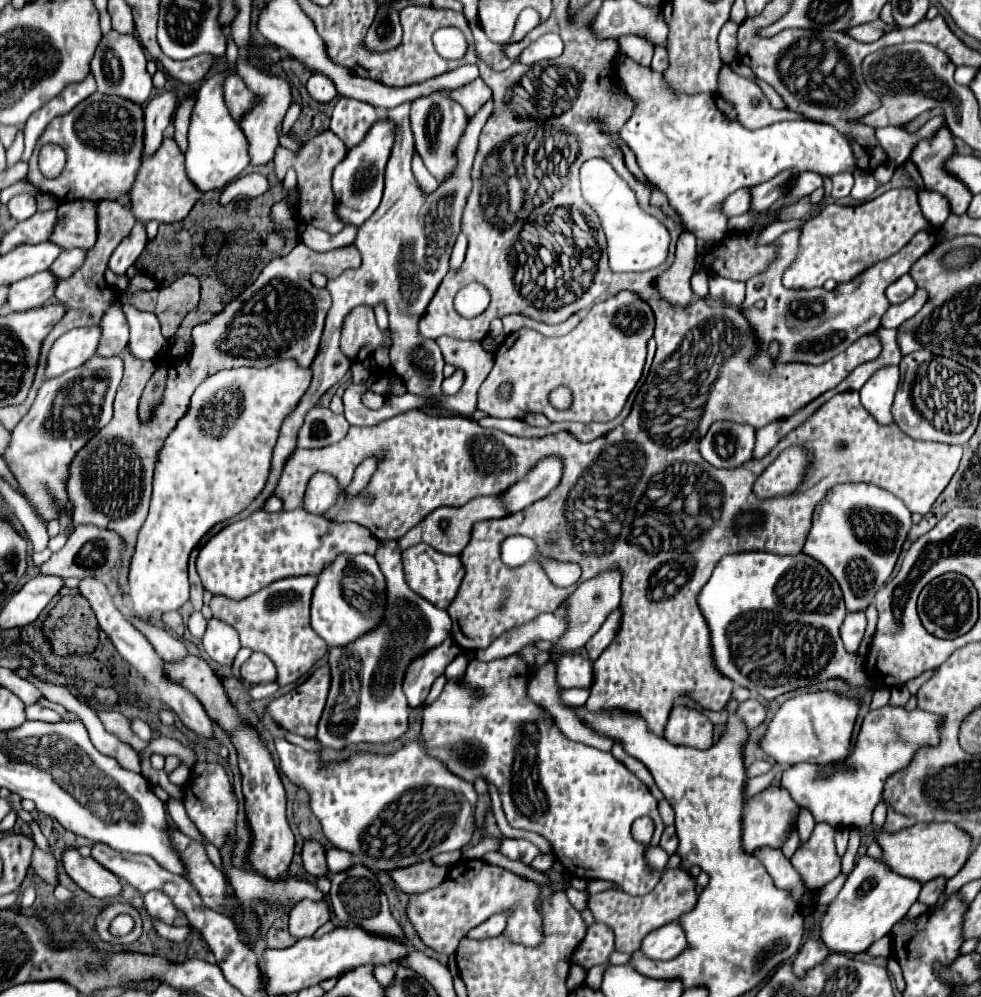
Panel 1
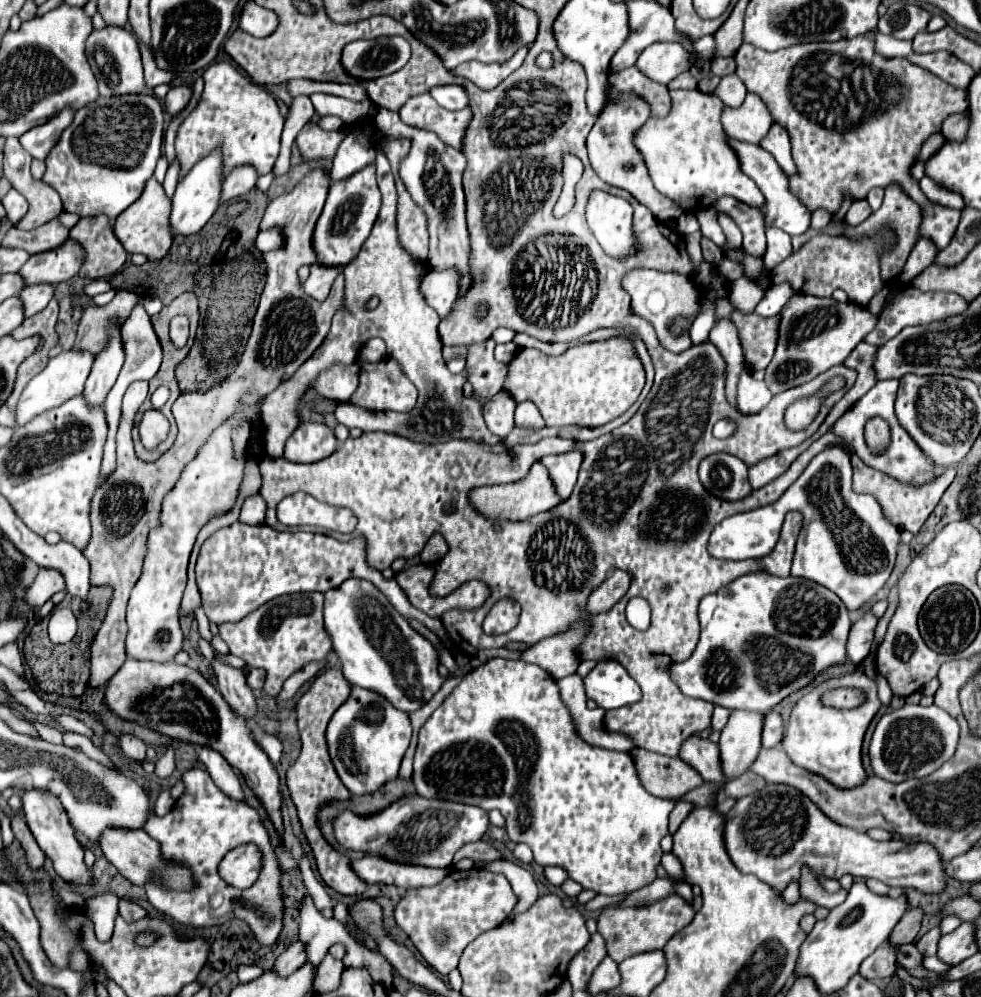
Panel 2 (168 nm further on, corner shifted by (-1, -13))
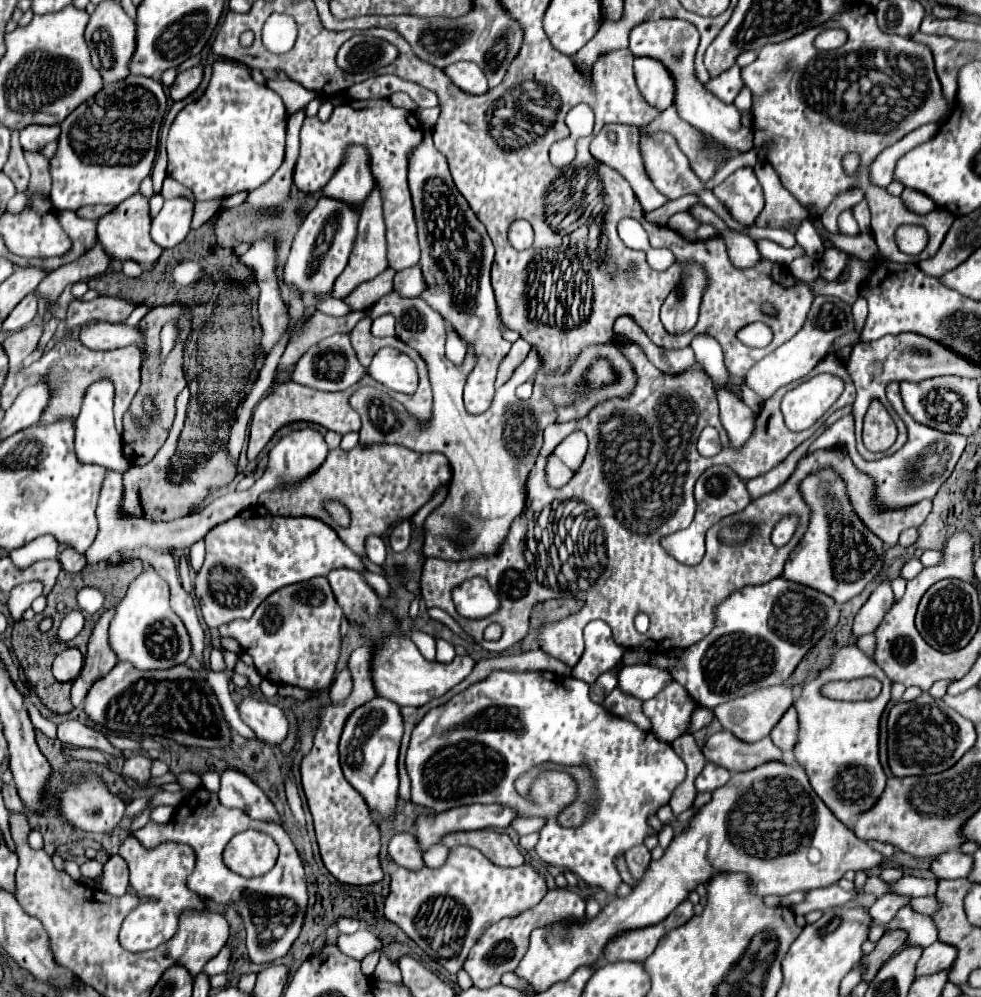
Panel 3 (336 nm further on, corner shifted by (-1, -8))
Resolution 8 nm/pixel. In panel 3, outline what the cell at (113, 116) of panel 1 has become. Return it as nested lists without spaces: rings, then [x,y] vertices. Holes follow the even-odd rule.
[[[142,75],[108,83],[94,97],[76,107],[60,123],[62,135],[58,139],[58,151],[50,159],[50,201],[54,209],[76,211],[96,203],[120,205],[138,193],[142,179],[152,171],[164,113],[166,93],[162,83]]]

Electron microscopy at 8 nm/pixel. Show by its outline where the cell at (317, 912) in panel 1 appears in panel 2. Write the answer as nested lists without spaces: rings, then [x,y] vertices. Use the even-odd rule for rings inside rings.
[[[294,942],[284,954],[280,954],[274,962],[274,966],[270,970],[274,970],[278,976],[290,976],[292,972],[296,972],[300,966],[306,964],[306,952],[304,946],[300,942]]]

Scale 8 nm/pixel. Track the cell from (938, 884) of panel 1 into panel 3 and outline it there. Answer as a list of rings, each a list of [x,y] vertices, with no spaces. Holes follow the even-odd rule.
[[[894,929],[894,933],[884,933],[884,937],[878,941],[876,949],[870,955],[862,957],[862,963],[868,965],[864,981],[872,981],[874,975],[878,973],[878,969],[882,967],[882,963],[886,959],[890,959],[904,941],[906,941],[906,933],[902,933],[902,929]]]

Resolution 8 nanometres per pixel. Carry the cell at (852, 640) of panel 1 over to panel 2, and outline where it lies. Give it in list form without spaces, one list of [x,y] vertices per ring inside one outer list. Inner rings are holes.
[[[866,612],[856,624],[852,624],[846,648],[854,664],[860,664],[868,656],[872,642],[874,642],[876,624],[878,624],[878,616],[874,616],[872,612]]]

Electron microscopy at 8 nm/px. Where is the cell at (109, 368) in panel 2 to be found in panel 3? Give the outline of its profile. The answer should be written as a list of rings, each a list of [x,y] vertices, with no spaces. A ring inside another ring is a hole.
[[[110,379],[94,381],[94,385],[86,389],[86,399],[82,401],[82,409],[76,419],[76,453],[82,463],[96,463],[122,473],[126,471],[128,461],[122,453],[122,437],[114,427],[112,399],[114,399],[114,385]]]

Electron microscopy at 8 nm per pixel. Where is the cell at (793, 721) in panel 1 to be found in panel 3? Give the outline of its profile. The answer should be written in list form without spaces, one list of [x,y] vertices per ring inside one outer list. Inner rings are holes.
[[[848,645],[838,651],[830,663],[802,687],[802,693],[794,701],[800,723],[798,741],[794,745],[794,759],[804,767],[818,797],[848,827],[852,827],[858,813],[870,809],[878,801],[882,789],[886,787],[886,775],[878,761],[878,727],[880,715],[890,701],[890,683],[892,681],[874,661],[870,661],[856,645]],[[868,675],[882,683],[882,693],[872,701],[848,703],[820,695],[820,687],[826,681],[850,681]]]

